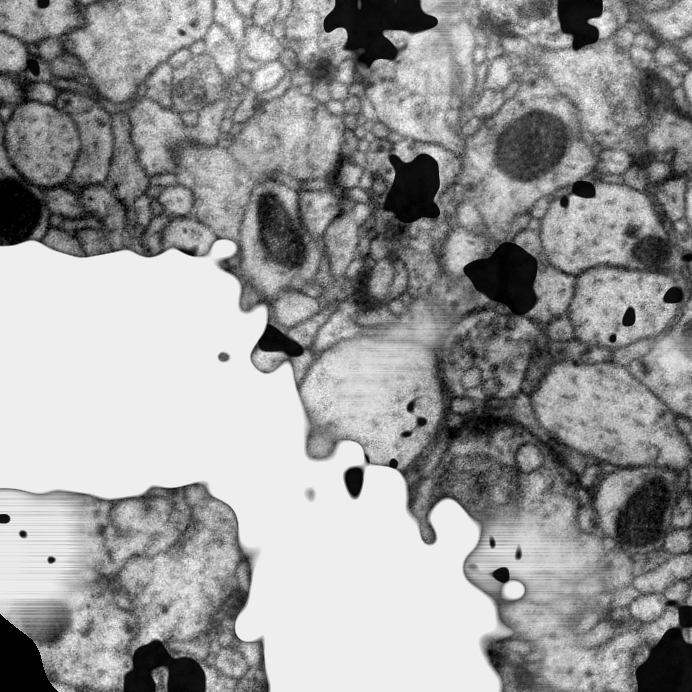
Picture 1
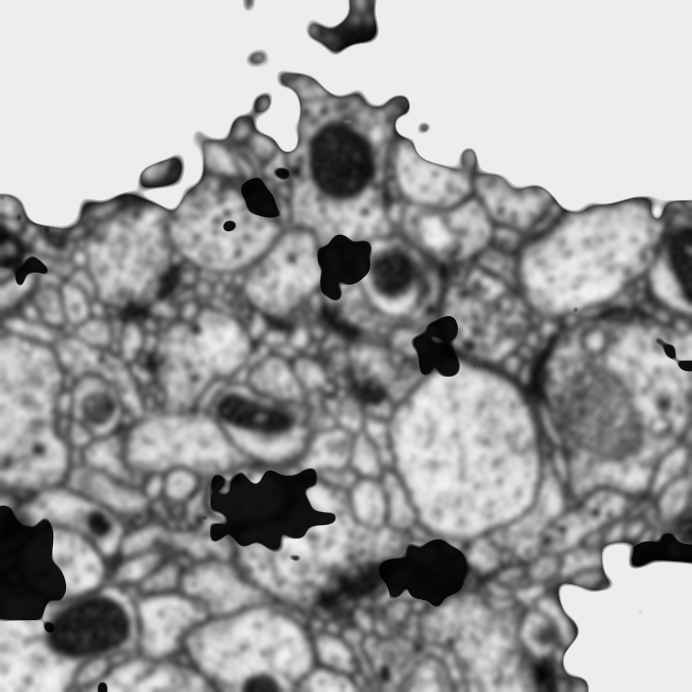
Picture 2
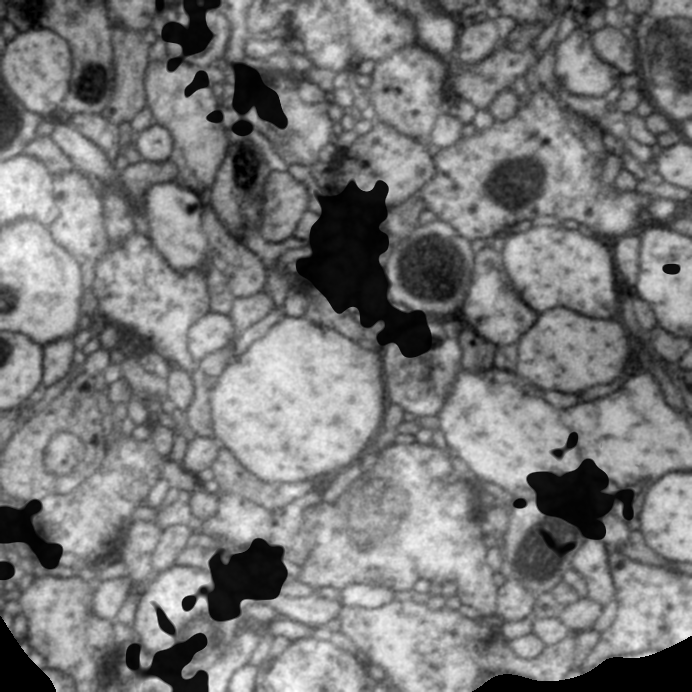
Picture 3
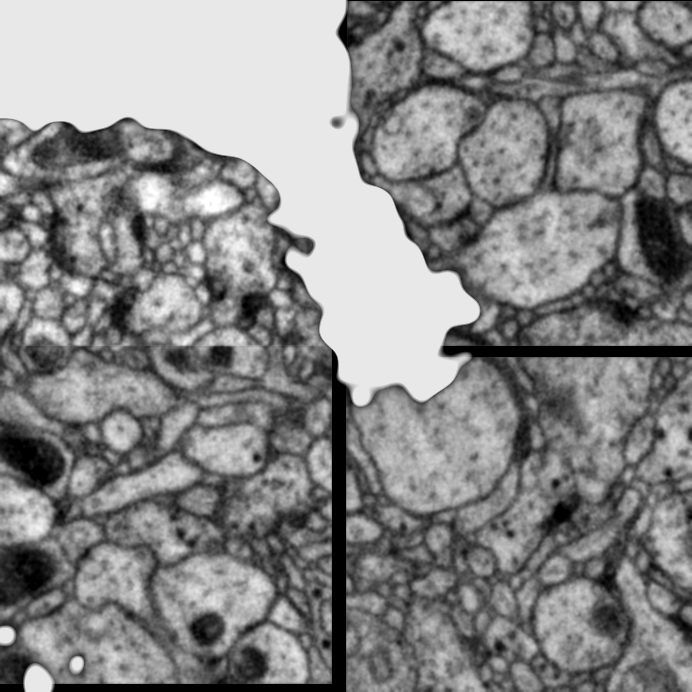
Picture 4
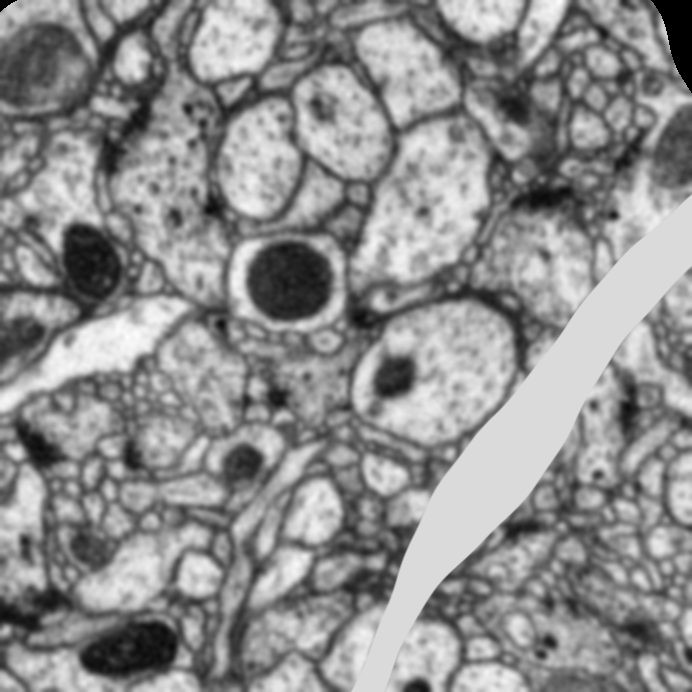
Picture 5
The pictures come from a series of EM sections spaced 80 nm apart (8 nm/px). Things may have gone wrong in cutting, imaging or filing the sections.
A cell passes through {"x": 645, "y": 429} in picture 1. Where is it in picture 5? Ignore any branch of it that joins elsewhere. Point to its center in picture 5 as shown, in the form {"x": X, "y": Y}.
{"x": 427, "y": 216}

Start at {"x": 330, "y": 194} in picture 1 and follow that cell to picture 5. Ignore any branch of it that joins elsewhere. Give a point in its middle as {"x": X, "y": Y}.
{"x": 254, "y": 449}

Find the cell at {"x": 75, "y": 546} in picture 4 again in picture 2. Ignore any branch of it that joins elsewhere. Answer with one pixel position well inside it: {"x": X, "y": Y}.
{"x": 167, "y": 578}

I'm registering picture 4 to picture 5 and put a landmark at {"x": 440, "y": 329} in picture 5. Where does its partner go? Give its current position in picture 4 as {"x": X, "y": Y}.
{"x": 467, "y": 379}

